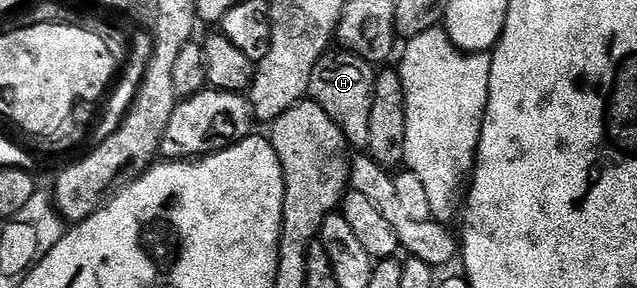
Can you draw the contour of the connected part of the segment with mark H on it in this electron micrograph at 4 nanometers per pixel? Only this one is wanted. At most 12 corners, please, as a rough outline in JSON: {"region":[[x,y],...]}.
{"region":[[356,53],[326,56],[309,97],[354,150],[368,150],[377,73]]}

